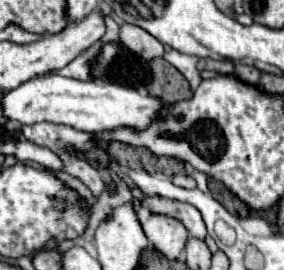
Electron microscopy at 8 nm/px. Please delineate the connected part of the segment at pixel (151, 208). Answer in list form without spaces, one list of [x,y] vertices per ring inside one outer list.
[[[145,197],[143,207],[149,213],[167,215],[167,217],[181,221],[191,237],[205,239],[205,235],[207,235],[205,223],[201,221],[201,213],[197,213],[197,209],[193,209],[193,205],[185,205],[181,201],[169,201],[169,199],[161,199],[161,197]]]

